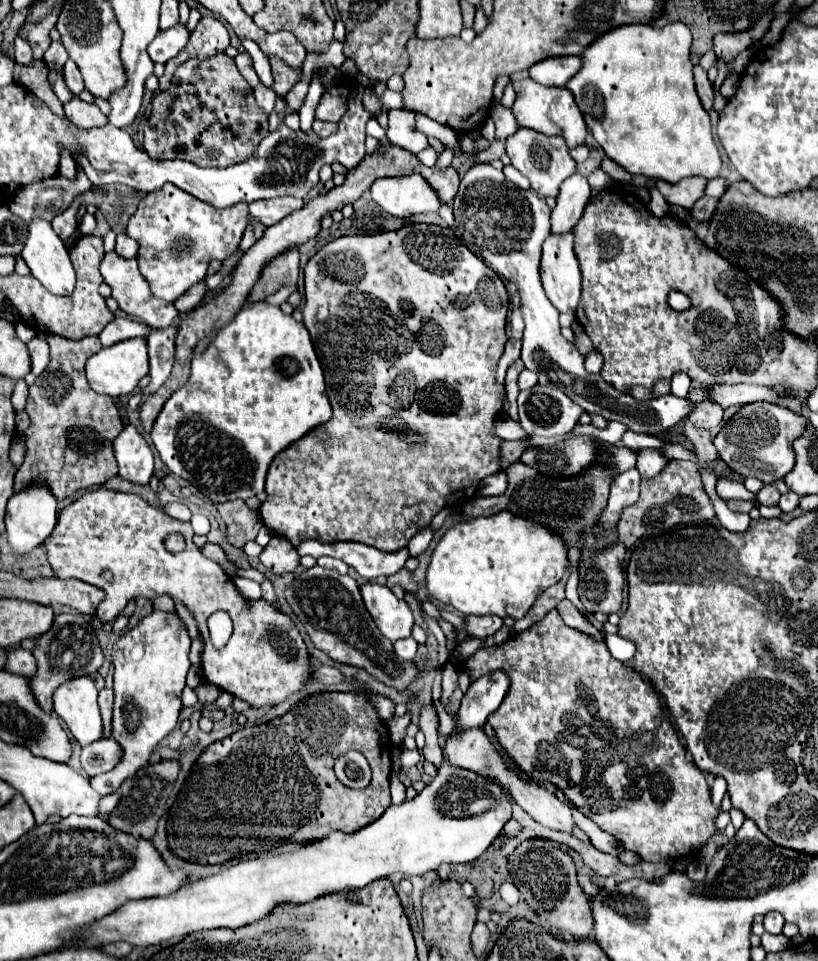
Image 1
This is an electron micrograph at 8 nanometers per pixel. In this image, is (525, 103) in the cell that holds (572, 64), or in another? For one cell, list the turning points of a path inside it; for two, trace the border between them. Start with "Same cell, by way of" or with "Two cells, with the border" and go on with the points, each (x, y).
Two cells, with the border (530, 77), (532, 78), (532, 80), (535, 80), (536, 82), (542, 84), (542, 86), (566, 87)

